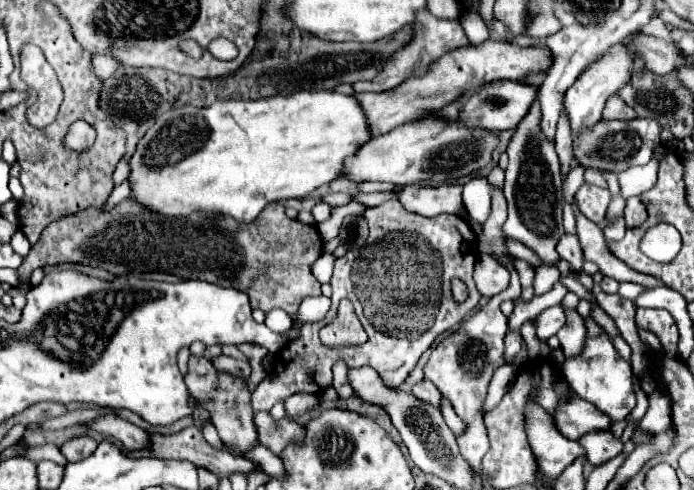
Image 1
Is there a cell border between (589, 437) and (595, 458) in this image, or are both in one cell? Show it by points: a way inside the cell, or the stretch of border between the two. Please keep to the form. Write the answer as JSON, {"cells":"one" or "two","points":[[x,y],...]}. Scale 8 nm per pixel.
{"cells":"one","points":[[595,448]]}

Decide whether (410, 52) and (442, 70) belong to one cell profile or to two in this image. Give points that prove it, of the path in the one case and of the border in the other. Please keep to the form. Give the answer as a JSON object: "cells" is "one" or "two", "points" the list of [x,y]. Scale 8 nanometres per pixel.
{"cells":"two","points":[[356,93],[380,93],[393,90],[410,78],[425,76],[434,65],[434,62],[438,61],[448,52],[453,52],[458,48],[471,44]]}

